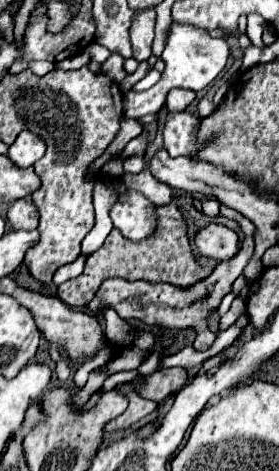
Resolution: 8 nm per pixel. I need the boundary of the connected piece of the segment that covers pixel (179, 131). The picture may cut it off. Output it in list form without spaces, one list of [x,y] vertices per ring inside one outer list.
[[[179,111],[179,113],[169,113],[167,123],[165,123],[165,149],[171,157],[179,157],[179,153],[197,153],[199,143],[197,143],[197,127],[199,127],[199,117],[193,117],[189,111]]]

